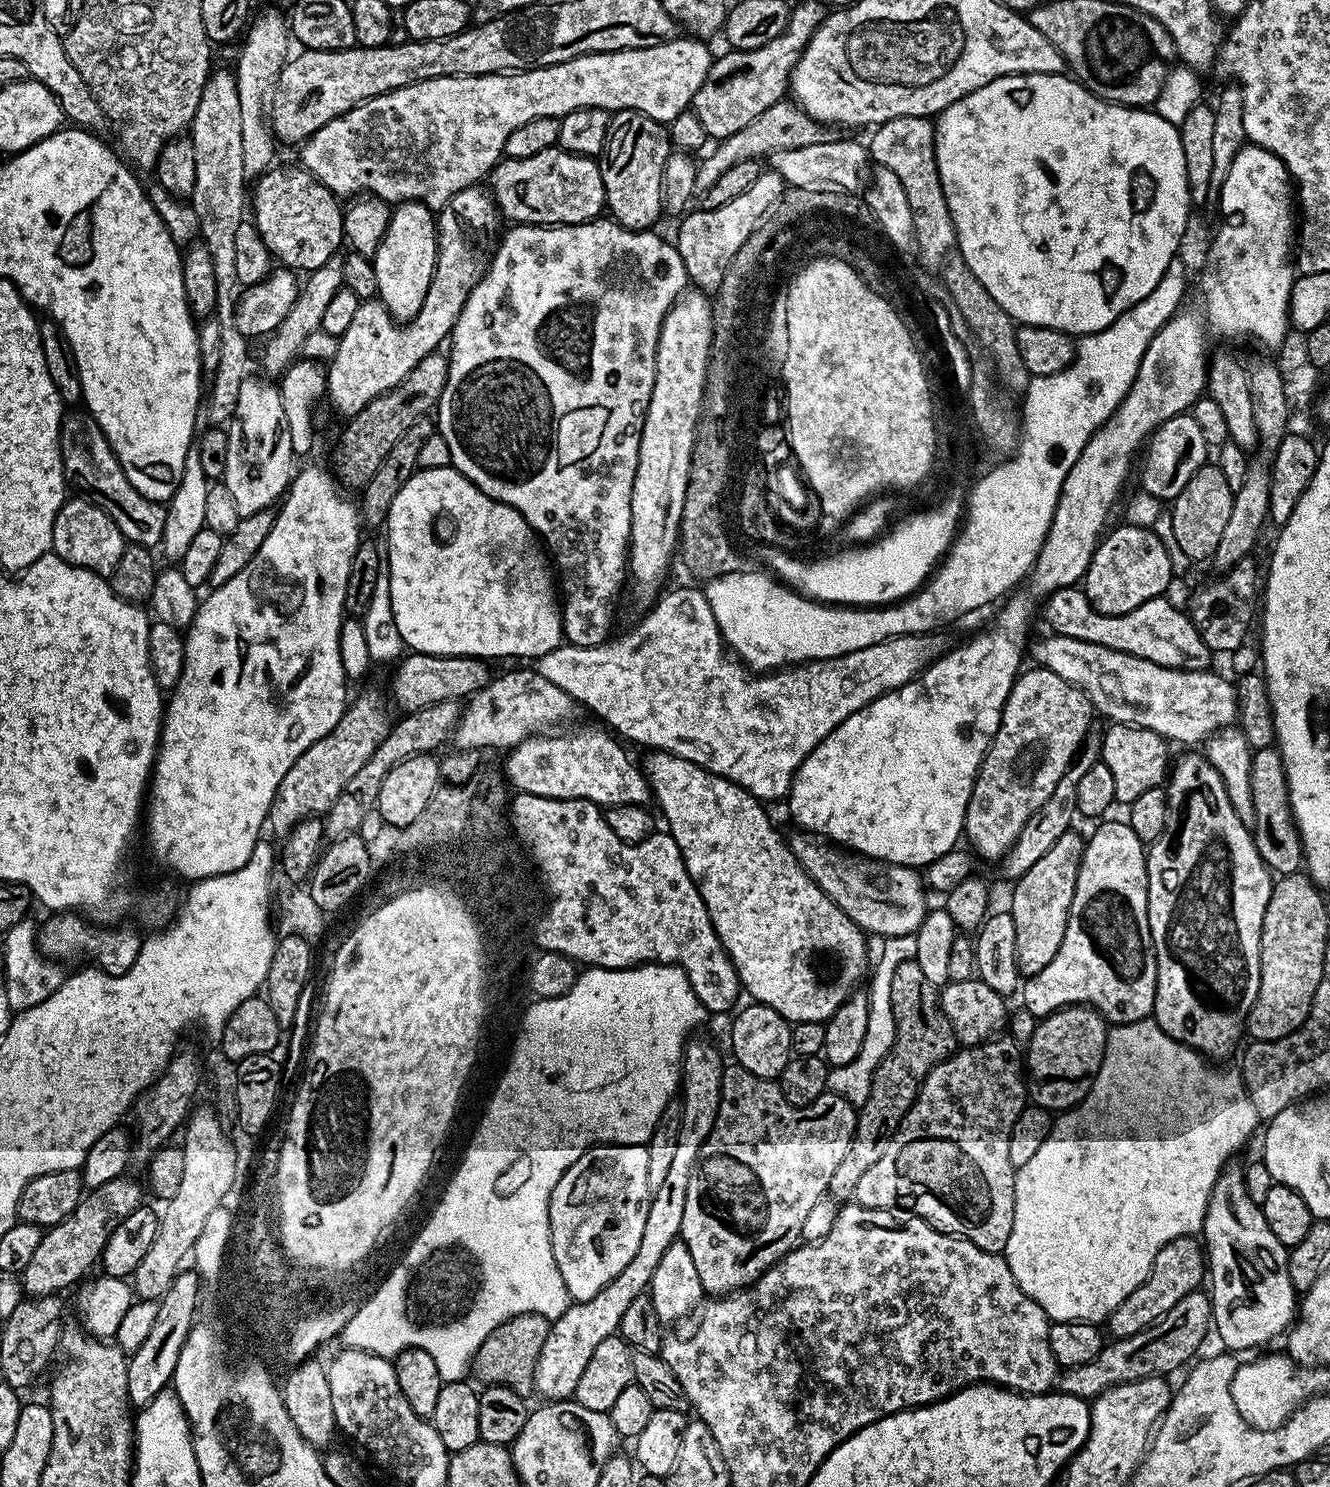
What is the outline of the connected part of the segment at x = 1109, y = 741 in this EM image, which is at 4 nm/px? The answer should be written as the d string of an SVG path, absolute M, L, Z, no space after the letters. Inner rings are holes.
M1113 723L1111 727L1104 736L1104 745L1100 748L1101 754L1104 755L1101 756L1102 763L1110 766L1117 801L1121 805L1124 803L1124 806L1131 806L1138 797L1146 794L1146 790L1154 790L1165 783L1170 772L1170 744L1164 737L1154 734L1154 730L1118 723Z

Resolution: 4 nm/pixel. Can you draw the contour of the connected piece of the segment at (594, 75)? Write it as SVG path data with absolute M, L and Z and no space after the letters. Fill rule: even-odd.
M677 38L668 44L659 44L649 48L627 48L621 52L595 52L574 58L570 62L561 64L551 64L545 68L531 68L528 72L513 72L511 74L497 74L494 76L471 76L470 78L430 78L426 82L418 82L410 86L402 86L393 92L387 92L381 96L375 96L364 103L351 108L345 116L335 116L326 126L322 126L314 135L303 141L304 160L303 167L307 168L308 173L318 182L325 184L338 198L356 198L361 194L377 196L379 200L384 200L389 206L399 206L405 202L415 202L425 204L430 209L439 210L445 208L462 190L479 185L480 179L487 177L492 169L500 163L504 156L506 138L518 130L518 126L526 126L534 118L543 116L555 116L557 118L570 114L579 108L604 108L609 114L631 110L641 112L650 118L661 122L670 122L678 118L678 114L689 111L694 94L702 86L702 82L708 77L708 71L714 59L713 53L708 53L708 48L703 39L700 38Z

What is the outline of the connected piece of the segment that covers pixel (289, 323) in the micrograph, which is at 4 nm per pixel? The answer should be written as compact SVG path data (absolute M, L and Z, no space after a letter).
M340 254L331 256L322 266L309 273L305 280L307 280L305 284L303 281L297 291L296 300L294 306L290 308L290 313L286 318L282 318L276 331L267 337L266 343L268 345L265 346L264 353L260 356L260 364L269 372L265 372L269 377L282 377L284 372L291 367L293 361L300 356L300 347L303 346L307 336L312 331L320 330L320 322L327 305L337 290L343 287L344 256Z

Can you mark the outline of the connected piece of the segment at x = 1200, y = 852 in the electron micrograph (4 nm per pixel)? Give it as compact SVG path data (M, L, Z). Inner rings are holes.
M1203 755L1184 756L1180 761L1175 761L1170 772L1170 800L1173 805L1184 804L1184 817L1180 820L1180 829L1176 833L1165 830L1160 837L1151 844L1146 852L1148 865L1148 921L1152 935L1152 953L1156 955L1156 997L1152 1007L1152 1016L1156 1024L1166 1035L1174 1038L1180 1044L1185 1044L1193 1052L1200 1053L1201 1057L1228 1056L1236 1047L1241 1047L1240 1039L1246 1036L1246 1021L1254 1002L1260 993L1260 935L1262 934L1262 918L1266 914L1266 906L1270 902L1273 875L1264 866L1260 859L1256 844L1252 841L1249 825L1238 818L1230 798L1226 794L1224 783L1216 777Z

